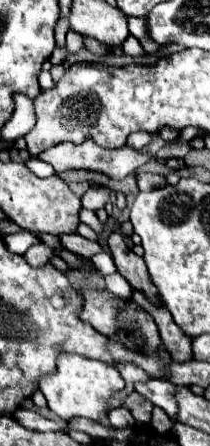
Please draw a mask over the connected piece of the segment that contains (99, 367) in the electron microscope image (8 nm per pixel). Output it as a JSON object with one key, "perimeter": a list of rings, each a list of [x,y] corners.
{"perimeter":[[[62,351],[56,359],[56,371],[42,375],[38,385],[48,401],[48,407],[64,421],[72,417],[86,417],[98,421],[106,411],[108,399],[124,387],[124,379],[116,367],[110,367],[104,361],[94,361],[76,353]]]}

